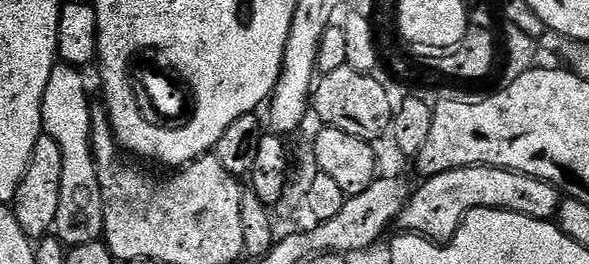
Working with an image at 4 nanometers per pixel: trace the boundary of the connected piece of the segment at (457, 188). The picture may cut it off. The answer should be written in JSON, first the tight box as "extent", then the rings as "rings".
{"extent":[397,166,561,244],"rings":[[[466,166],[465,168],[453,168],[449,172],[441,172],[437,176],[420,181],[420,183],[420,186],[416,185],[414,189],[412,189],[410,200],[405,204],[403,211],[399,213],[397,226],[400,231],[408,234],[420,234],[422,238],[428,238],[428,240],[436,244],[446,244],[450,242],[452,236],[457,232],[457,228],[462,224],[465,215],[469,212],[473,212],[474,210],[508,210],[509,212],[517,212],[521,216],[536,218],[542,222],[554,219],[559,213],[561,191],[558,186],[555,186],[552,182],[541,180],[537,176],[529,176],[528,174],[517,172],[516,170],[508,170],[506,166]]]}

